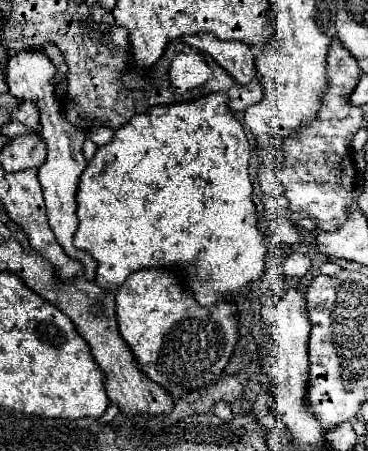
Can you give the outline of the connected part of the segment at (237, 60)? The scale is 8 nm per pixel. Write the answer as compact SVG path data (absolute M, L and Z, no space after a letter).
M213 33L185 35L183 41L201 53L211 55L239 85L249 83L257 75L255 53L243 41L221 41Z

